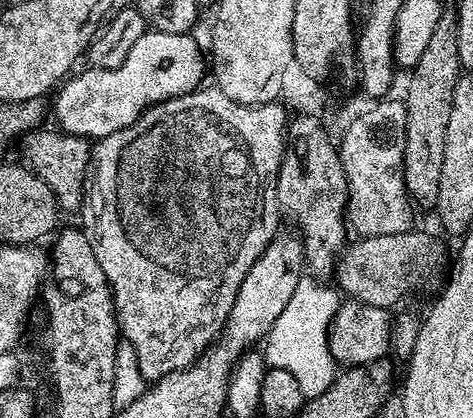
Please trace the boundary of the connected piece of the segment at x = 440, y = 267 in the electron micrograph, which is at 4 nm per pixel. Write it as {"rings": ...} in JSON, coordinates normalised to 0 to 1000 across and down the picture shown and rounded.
{"rings":[[[879,555],[761,567],[746,586],[742,579],[710,617],[706,672],[712,672],[717,699],[746,720],[822,744],[846,734],[835,730],[850,727],[877,701],[920,703],[943,670],[951,605],[947,615],[945,591],[926,569]]]}

